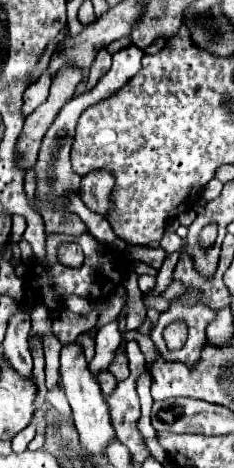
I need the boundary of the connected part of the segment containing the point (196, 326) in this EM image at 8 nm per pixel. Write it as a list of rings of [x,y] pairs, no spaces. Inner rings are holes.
[[[187,291],[185,295],[171,299],[169,309],[159,315],[159,321],[151,331],[151,339],[163,359],[175,359],[183,361],[187,367],[195,367],[205,347],[205,331],[209,323],[215,321],[215,317],[217,309],[207,307],[201,291]],[[179,317],[183,317],[189,323],[189,337],[179,351],[169,351],[163,341],[163,327]]]

